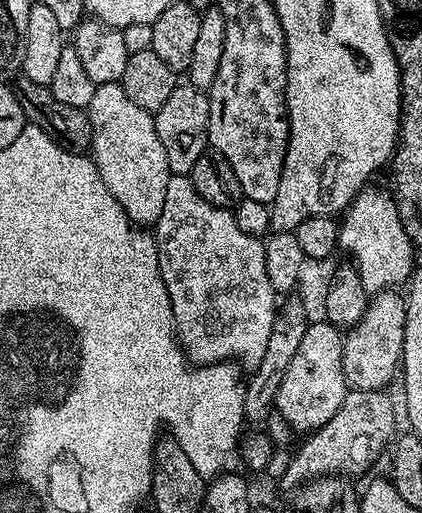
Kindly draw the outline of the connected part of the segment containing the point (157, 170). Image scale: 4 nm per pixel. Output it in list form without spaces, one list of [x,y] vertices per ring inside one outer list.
[[[120,82],[97,85],[87,110],[93,130],[91,158],[103,177],[103,185],[107,185],[111,197],[123,205],[134,225],[156,224],[163,213],[163,201],[167,201],[167,181],[171,172],[167,153],[163,153],[163,141],[159,141],[155,129],[154,116],[135,105]]]

